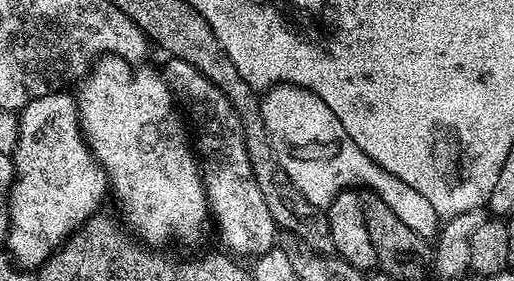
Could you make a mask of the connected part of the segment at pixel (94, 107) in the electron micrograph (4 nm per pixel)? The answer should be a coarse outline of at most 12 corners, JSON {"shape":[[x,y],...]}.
{"shape":[[150,65],[76,91],[125,226],[196,242],[211,218],[187,120]]}

